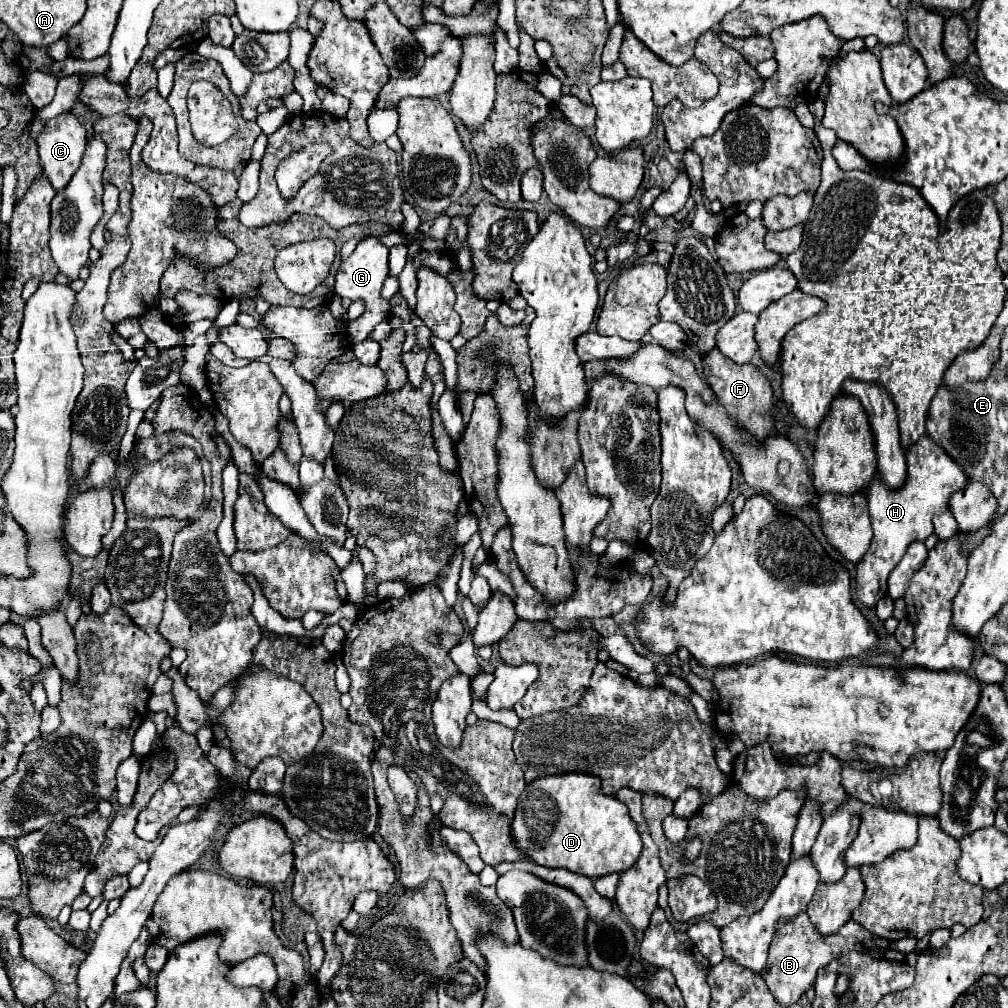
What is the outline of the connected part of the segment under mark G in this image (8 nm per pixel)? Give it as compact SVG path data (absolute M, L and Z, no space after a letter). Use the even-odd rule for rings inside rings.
M365 238L357 244L355 252L341 264L337 276L335 276L335 294L349 300L361 300L365 304L365 312L361 316L361 322L347 324L347 338L351 344L357 344L361 340L367 340L371 330L383 322L389 316L389 302L381 296L381 288L385 278L389 276L389 248L379 238Z

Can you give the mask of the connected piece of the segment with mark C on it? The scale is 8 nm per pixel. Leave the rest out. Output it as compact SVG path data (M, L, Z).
M63 112L45 124L43 132L37 138L37 150L39 150L39 162L45 170L45 174L49 176L55 192L61 192L69 184L73 174L79 170L81 160L85 156L87 142L89 142L89 138L87 138L85 126L71 112Z

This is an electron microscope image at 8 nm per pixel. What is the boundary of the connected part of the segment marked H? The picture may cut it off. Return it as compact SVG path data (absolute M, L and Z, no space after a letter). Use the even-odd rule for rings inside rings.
M921 436L907 452L907 482L899 490L887 490L875 476L865 488L873 540L867 554L857 564L857 594L861 602L873 606L887 592L887 576L903 558L911 542L925 542L933 534L933 516L949 512L949 500L955 492L965 488L969 476L939 444L929 436Z

